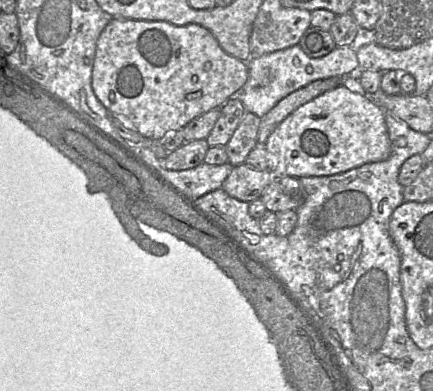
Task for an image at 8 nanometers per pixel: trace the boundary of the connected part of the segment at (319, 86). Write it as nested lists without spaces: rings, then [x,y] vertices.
[[[330,77],[313,81],[280,100],[261,118],[257,145],[264,146],[268,137],[276,127],[297,108],[326,91],[343,85],[343,78],[344,77]]]

